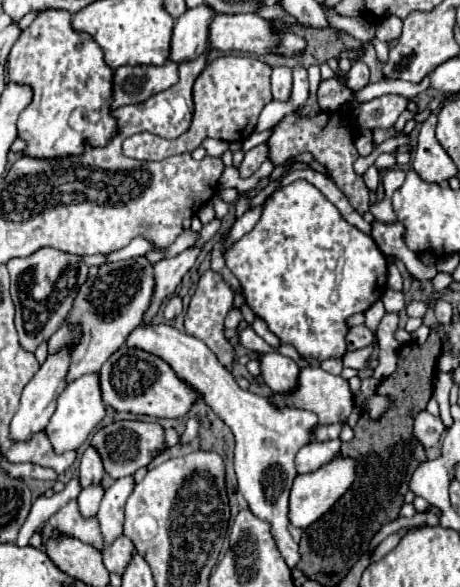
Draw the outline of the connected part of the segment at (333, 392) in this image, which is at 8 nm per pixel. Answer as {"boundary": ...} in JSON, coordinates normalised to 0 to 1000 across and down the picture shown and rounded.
{"boundary":[[[661,625],[652,632],[652,646],[648,646],[648,663],[630,673],[596,673],[591,676],[596,690],[609,693],[652,693],[652,697],[674,697],[691,707],[696,724],[717,724],[717,721],[735,721],[735,717],[752,717],[770,697],[770,673],[761,666],[761,656],[748,642],[735,639],[717,639],[696,625]]]}

